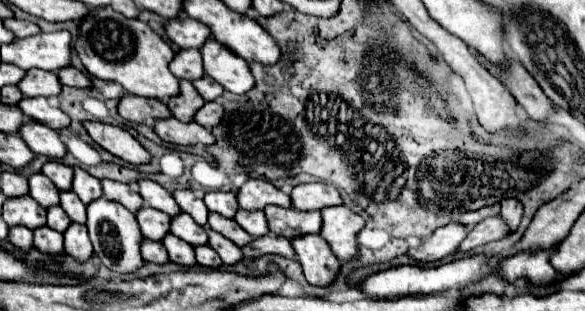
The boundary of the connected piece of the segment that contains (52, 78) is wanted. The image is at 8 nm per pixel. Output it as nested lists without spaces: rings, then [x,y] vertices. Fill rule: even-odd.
[[[30,68],[18,88],[24,96],[56,96],[60,92],[60,80],[56,72]]]

